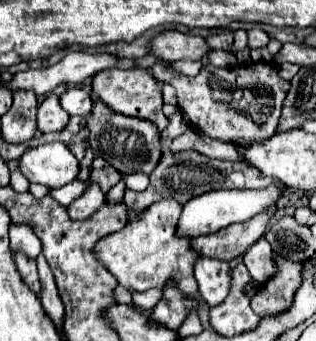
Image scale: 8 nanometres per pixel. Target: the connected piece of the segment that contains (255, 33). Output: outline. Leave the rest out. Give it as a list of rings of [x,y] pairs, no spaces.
[[[251,28],[247,30],[247,34],[249,34],[249,48],[263,48],[269,42],[267,32],[263,32],[261,28]]]

